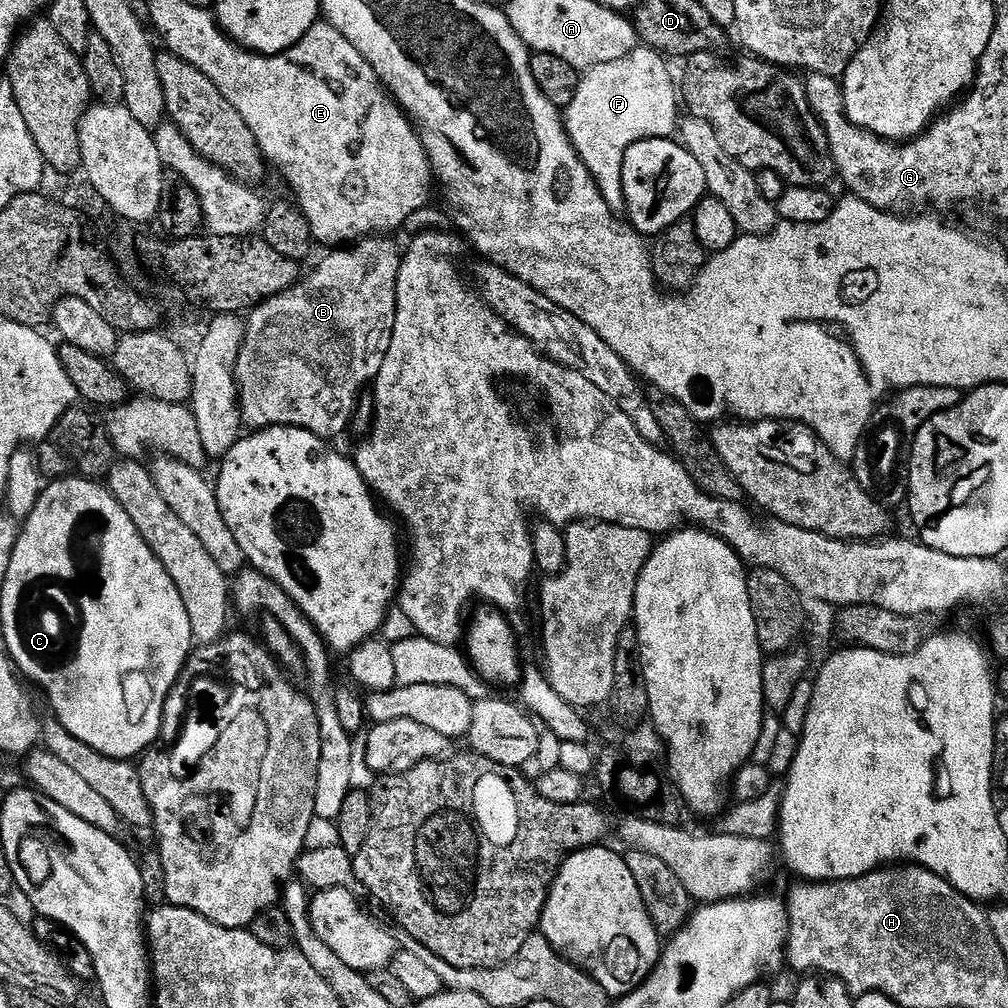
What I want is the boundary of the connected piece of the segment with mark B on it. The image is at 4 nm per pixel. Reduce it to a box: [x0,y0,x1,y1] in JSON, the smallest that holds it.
[236,238,402,438]

